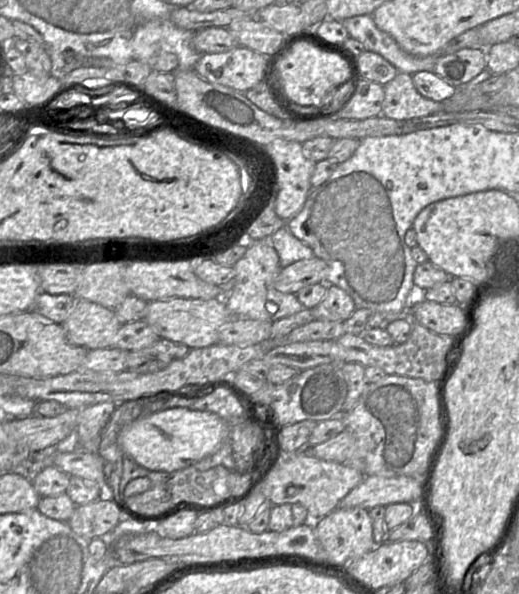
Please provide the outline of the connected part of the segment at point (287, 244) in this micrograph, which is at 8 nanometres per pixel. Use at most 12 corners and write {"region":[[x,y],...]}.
{"region":[[286,225],[270,236],[282,268],[314,257]]}

